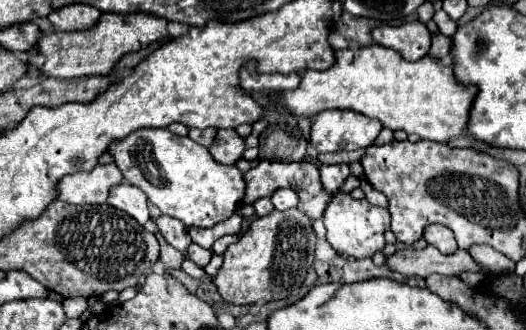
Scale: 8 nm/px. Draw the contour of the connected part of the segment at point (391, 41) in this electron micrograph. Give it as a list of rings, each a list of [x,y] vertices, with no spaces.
[[[420,21],[404,23],[398,27],[382,25],[372,31],[372,37],[378,45],[398,51],[406,61],[416,61],[430,53],[432,35],[428,27]]]

